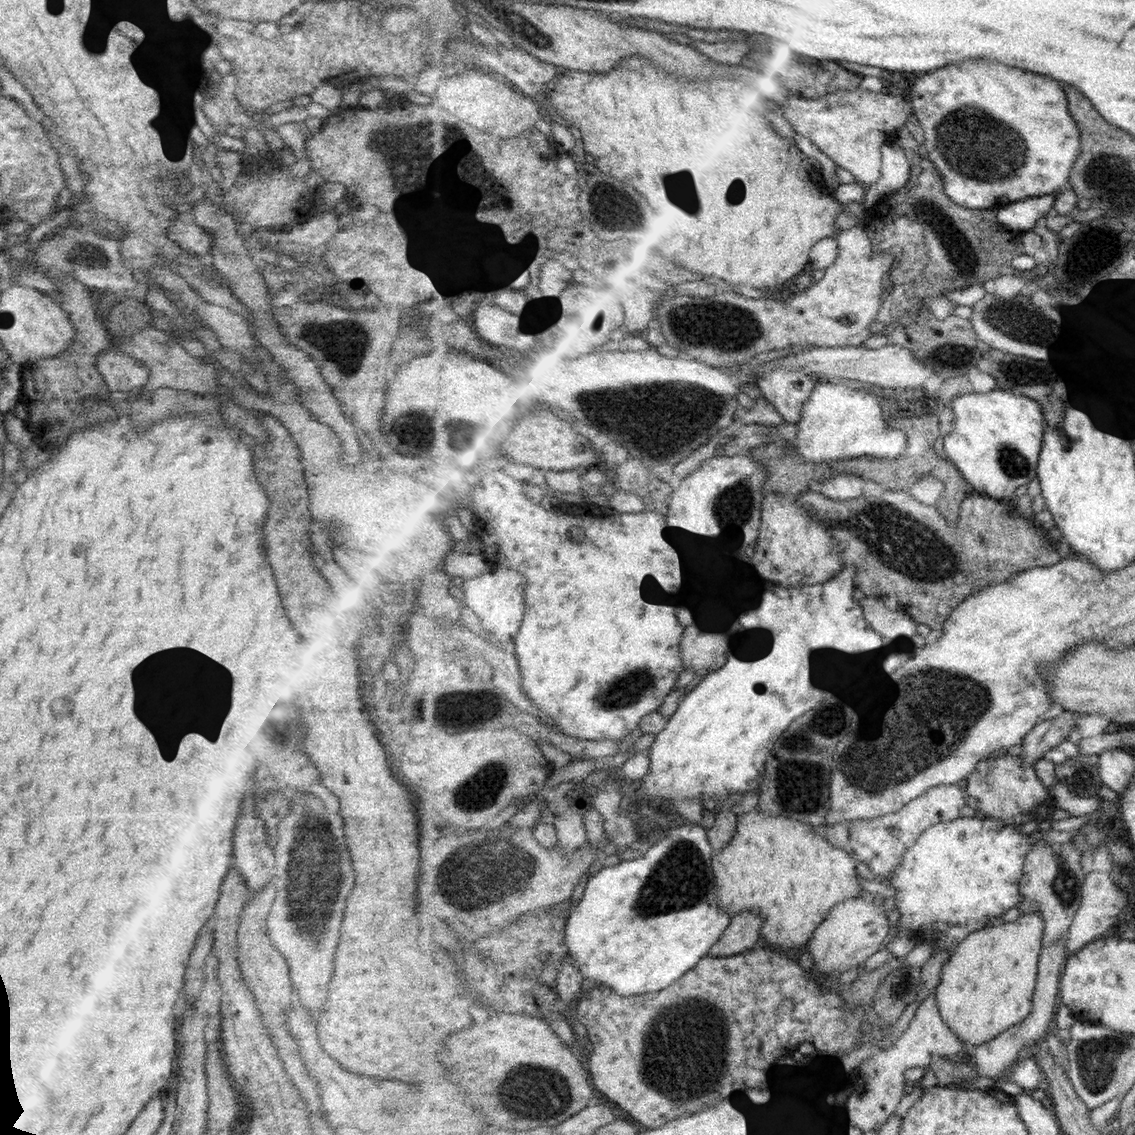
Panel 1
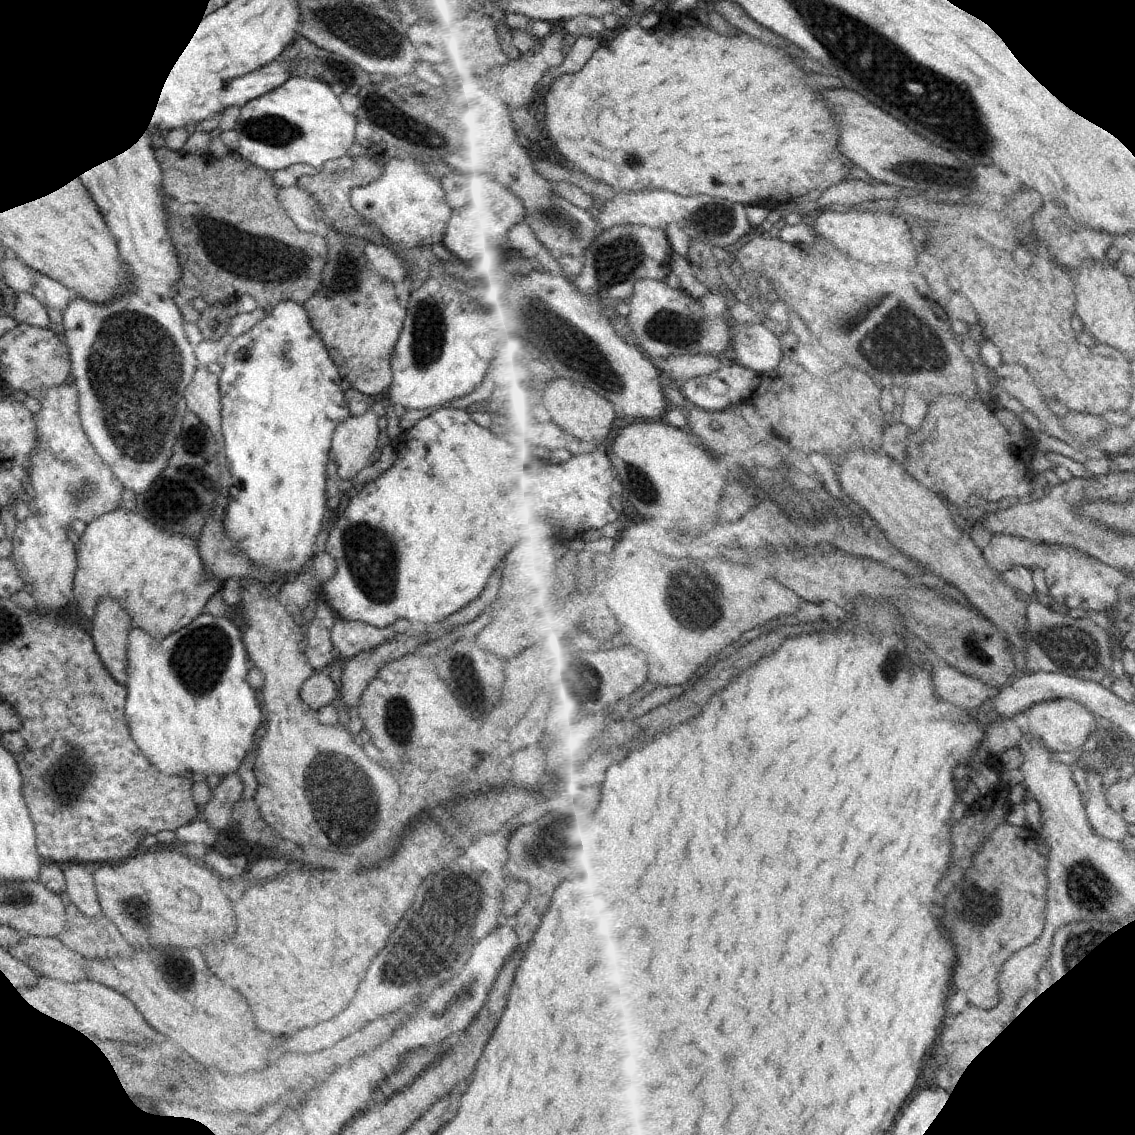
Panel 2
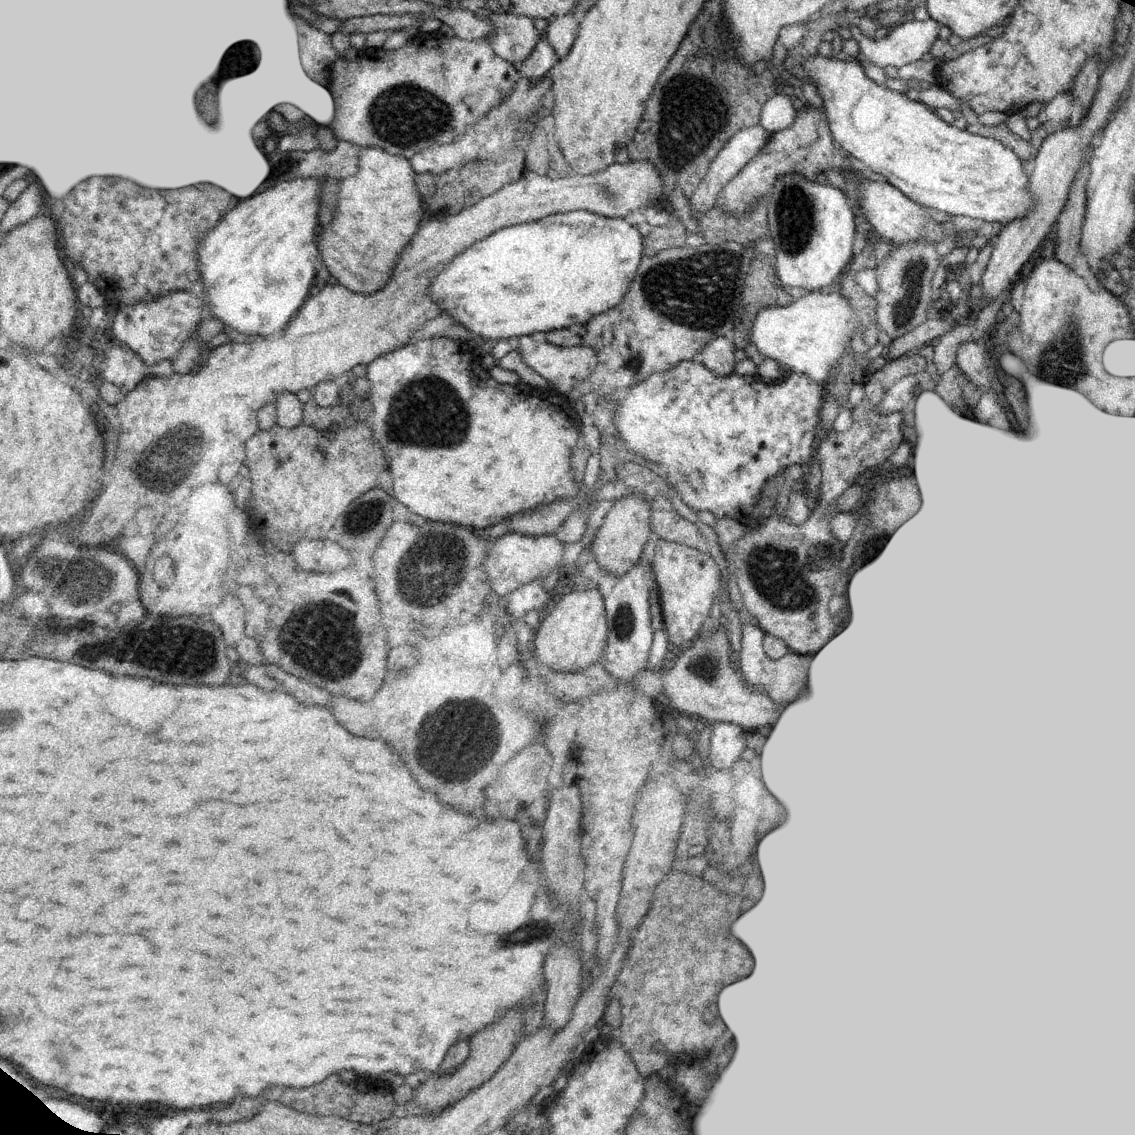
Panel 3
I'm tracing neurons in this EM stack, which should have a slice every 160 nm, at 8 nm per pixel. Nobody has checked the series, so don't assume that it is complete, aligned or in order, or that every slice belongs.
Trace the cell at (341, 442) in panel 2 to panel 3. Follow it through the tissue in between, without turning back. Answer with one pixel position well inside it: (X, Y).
(564, 367)

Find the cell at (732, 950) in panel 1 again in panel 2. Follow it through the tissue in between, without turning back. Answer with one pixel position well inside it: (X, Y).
(109, 627)

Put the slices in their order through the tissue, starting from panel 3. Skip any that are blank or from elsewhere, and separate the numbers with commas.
3, 2, 1

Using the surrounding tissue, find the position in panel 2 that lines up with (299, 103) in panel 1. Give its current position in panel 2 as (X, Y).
(1009, 379)

